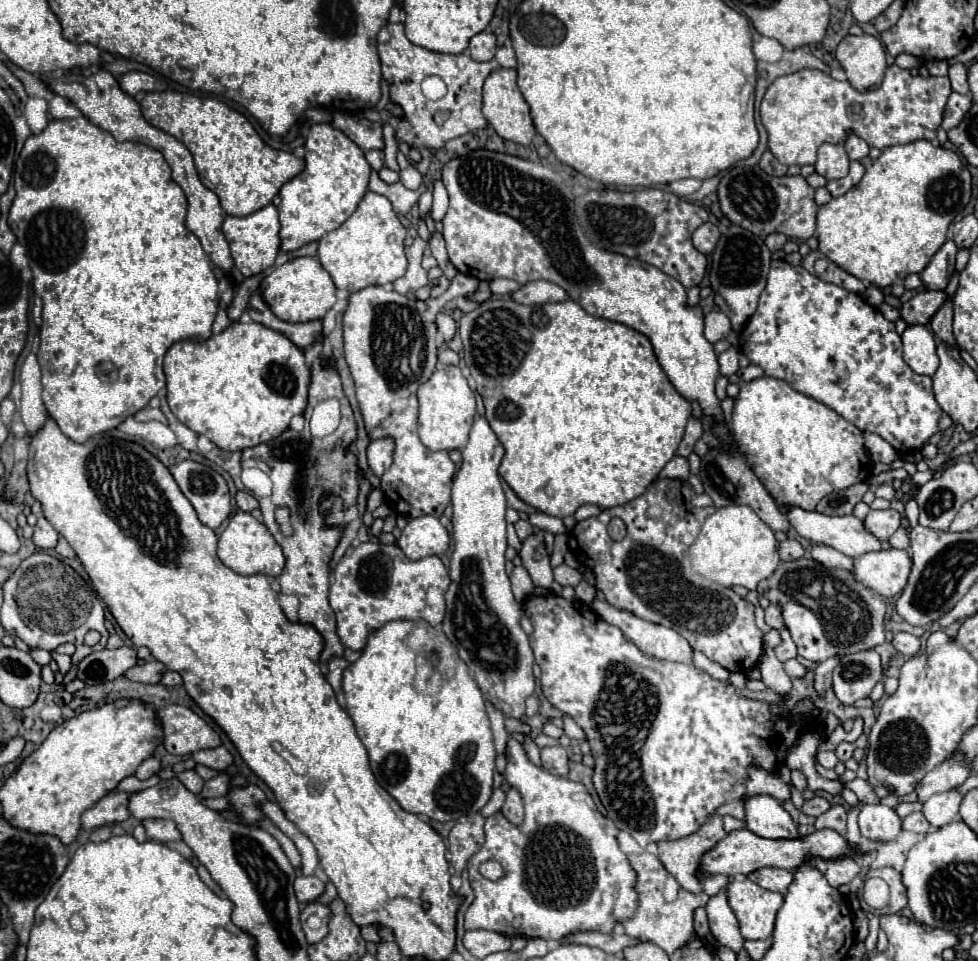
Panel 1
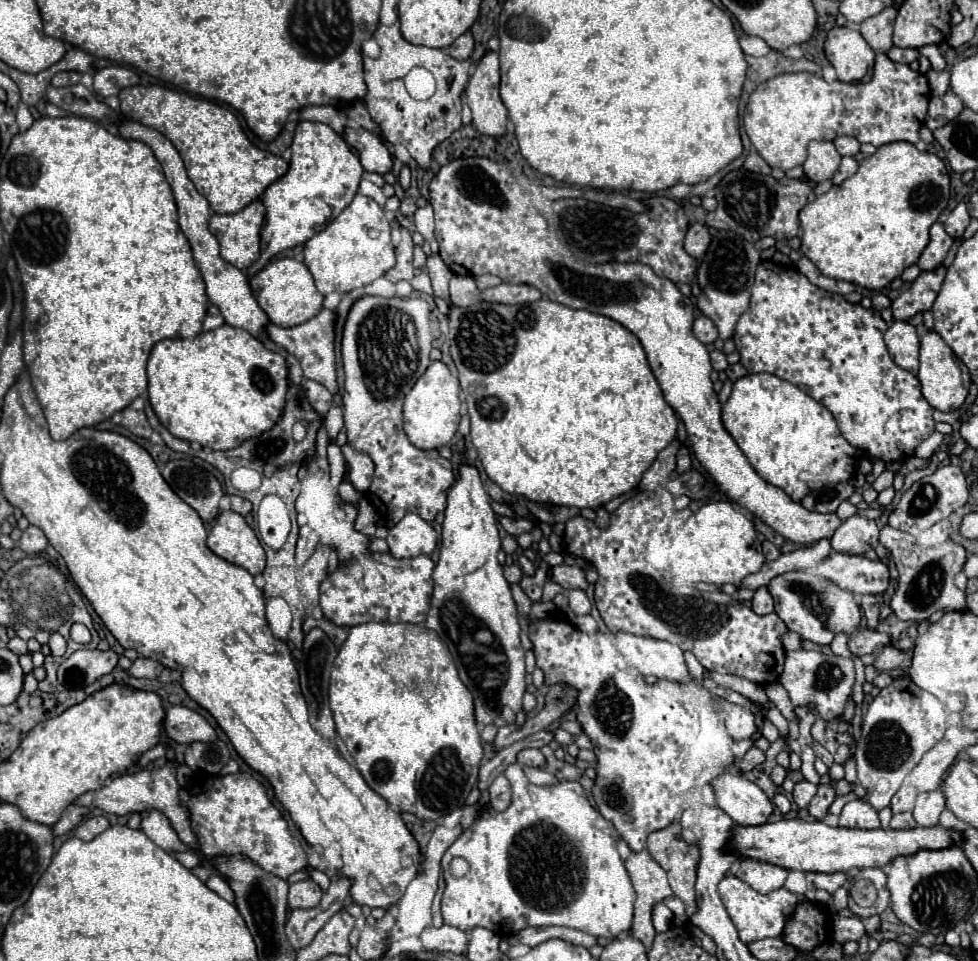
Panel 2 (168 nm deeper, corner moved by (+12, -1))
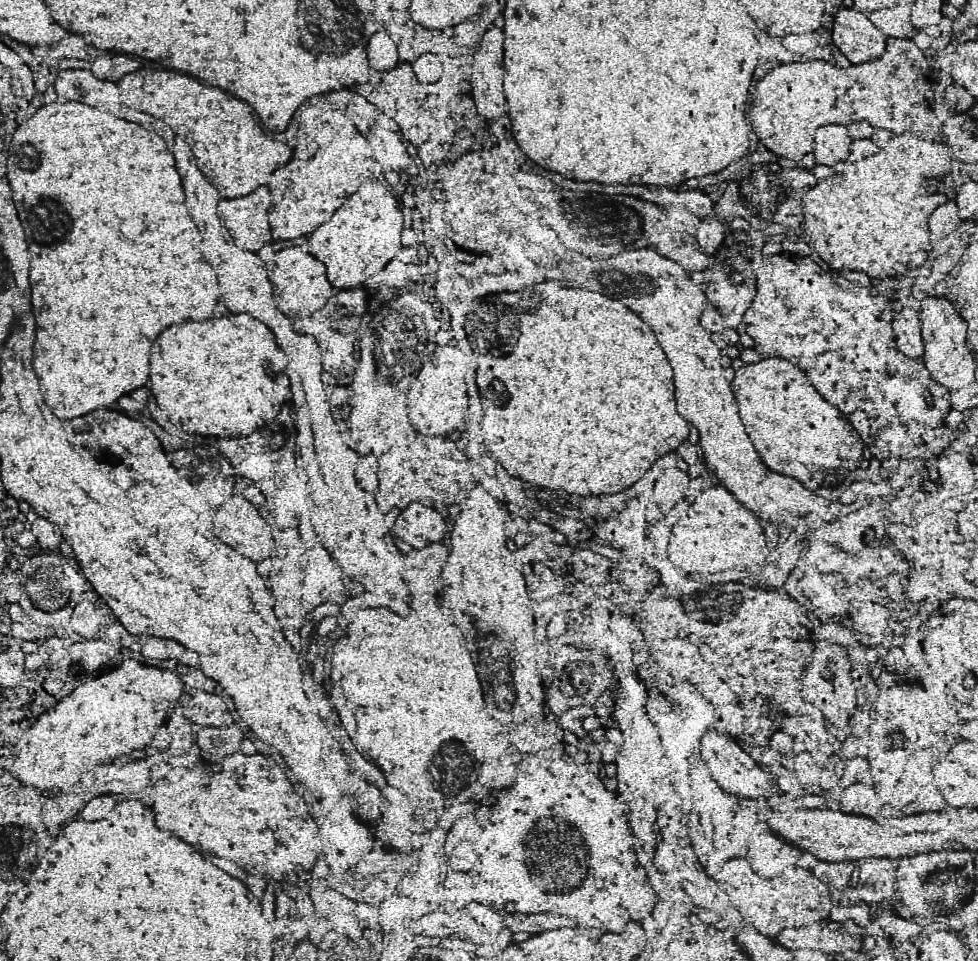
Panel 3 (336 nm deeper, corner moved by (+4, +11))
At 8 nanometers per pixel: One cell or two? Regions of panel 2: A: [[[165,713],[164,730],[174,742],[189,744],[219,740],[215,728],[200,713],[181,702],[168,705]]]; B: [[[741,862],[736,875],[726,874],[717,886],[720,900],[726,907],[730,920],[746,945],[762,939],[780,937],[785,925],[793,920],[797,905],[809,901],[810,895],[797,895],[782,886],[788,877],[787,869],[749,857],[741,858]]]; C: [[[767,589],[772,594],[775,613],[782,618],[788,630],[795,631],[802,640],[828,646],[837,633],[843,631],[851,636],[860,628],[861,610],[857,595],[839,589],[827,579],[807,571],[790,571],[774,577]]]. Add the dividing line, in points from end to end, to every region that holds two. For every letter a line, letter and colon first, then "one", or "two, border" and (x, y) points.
A: one
B: two, border (734, 876), (741, 878), (762, 893), (782, 887)
C: one

